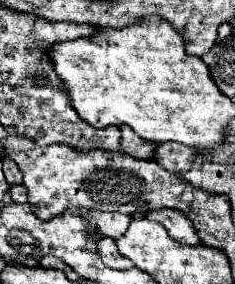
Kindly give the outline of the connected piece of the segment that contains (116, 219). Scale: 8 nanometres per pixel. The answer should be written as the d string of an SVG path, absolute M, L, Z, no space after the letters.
M83 209L83 217L95 225L99 229L97 235L93 235L93 239L97 237L111 237L111 239L119 239L129 223L131 223L131 217L129 215L121 215L121 213L99 213L99 211L87 211Z

